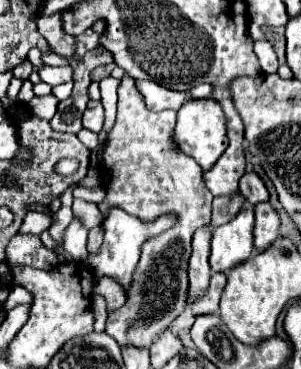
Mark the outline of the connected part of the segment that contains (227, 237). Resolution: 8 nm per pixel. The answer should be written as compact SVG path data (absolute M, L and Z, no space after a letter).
M246 204L230 222L214 230L210 266L214 272L228 272L232 266L248 260L252 252L254 252L254 208Z

